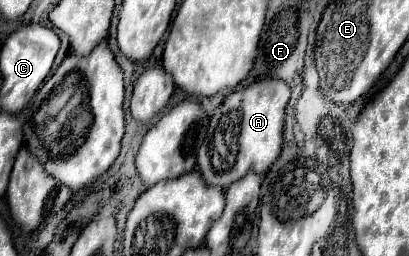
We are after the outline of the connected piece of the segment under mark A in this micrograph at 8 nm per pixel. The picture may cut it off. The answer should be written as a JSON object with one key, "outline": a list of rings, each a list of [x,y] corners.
{"outline":[[[262,78],[240,92],[232,92],[224,98],[222,106],[212,114],[208,122],[206,138],[198,150],[198,170],[206,178],[208,186],[230,186],[246,172],[268,172],[276,162],[282,148],[284,108],[290,98],[290,86],[280,78]]]}

